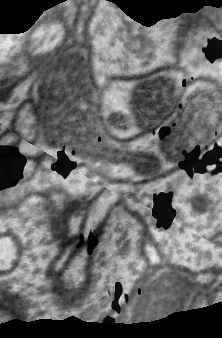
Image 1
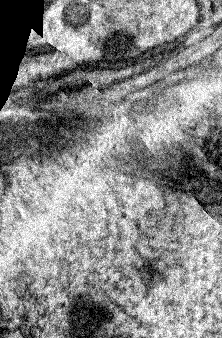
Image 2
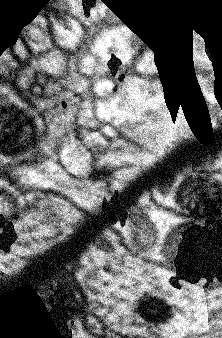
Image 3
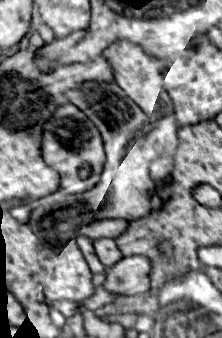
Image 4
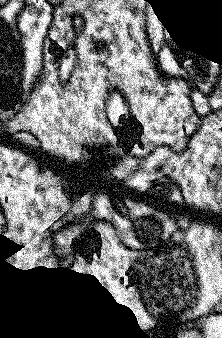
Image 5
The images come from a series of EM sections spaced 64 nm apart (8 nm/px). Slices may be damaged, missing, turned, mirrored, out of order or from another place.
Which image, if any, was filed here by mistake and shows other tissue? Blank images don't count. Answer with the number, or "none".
2

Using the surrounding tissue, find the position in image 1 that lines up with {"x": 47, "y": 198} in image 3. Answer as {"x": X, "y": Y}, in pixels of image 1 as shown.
{"x": 28, "y": 213}

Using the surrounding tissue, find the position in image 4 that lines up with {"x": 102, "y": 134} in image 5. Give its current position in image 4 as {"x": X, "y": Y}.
{"x": 178, "y": 195}

